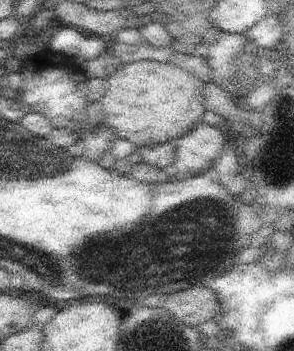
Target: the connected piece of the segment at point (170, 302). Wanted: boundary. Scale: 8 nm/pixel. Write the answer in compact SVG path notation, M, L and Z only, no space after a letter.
M190 287L163 299L161 308L188 327L220 318L220 303L212 289Z

